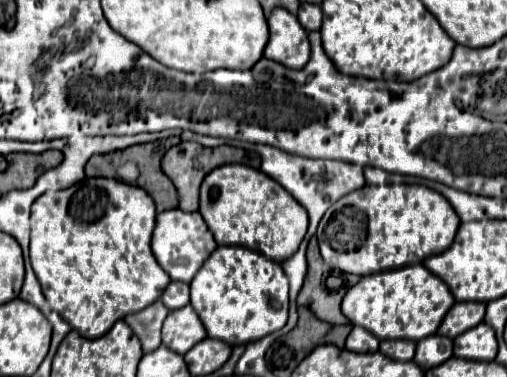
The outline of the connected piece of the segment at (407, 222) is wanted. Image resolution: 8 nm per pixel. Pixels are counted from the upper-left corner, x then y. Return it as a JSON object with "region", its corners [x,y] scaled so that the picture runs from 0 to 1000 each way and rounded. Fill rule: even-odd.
{"region":[[[785,488],[785,493],[718,493],[675,520],[663,541],[647,552],[639,578],[627,599],[627,647],[639,695],[671,721],[682,727],[742,727],[753,716],[793,711],[809,700],[828,700],[844,679],[876,668],[903,610],[907,578],[899,573],[895,552],[868,520],[868,509],[828,493],[828,488]]]}

